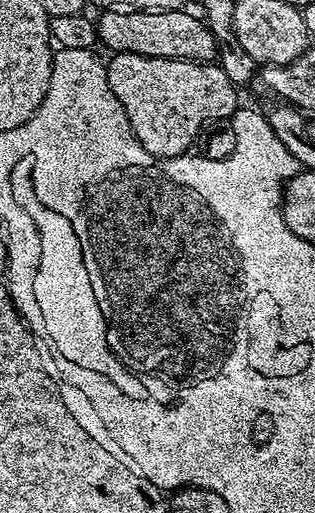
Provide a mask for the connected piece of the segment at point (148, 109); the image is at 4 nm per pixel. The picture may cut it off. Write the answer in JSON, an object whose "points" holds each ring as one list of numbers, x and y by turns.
{"points":[[117,52,106,61,107,81,125,114,131,123,133,134,139,145,149,154,169,158,184,155,194,145,197,134,205,122,230,120,240,107,241,100,236,84,223,73,218,63,194,64,188,60,170,60,169,58,149,58,141,54]]}

